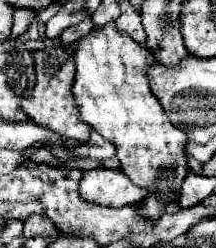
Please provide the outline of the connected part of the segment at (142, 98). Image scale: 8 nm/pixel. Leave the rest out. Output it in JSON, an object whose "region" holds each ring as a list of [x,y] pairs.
{"region":[[[107,23],[101,29],[95,27],[73,45],[73,59],[77,63],[73,95],[77,97],[81,121],[111,141],[117,147],[121,171],[135,185],[151,191],[141,201],[139,213],[155,219],[159,213],[179,211],[179,185],[187,175],[187,161],[183,161],[187,135],[167,119],[159,99],[149,87],[149,71],[159,63],[155,53],[135,43],[127,33],[119,31],[115,23]]]}

